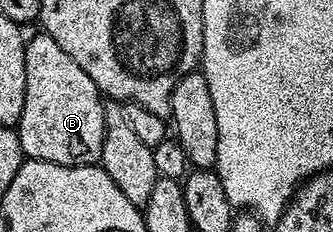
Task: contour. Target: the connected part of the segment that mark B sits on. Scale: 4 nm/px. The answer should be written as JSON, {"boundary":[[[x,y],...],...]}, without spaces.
{"boundary":[[[42,31],[36,33],[36,37],[25,44],[25,107],[17,126],[24,158],[58,165],[96,164],[105,135],[104,98],[93,79],[89,79],[89,75],[85,75],[85,71],[73,63],[71,56],[49,34]]]}

